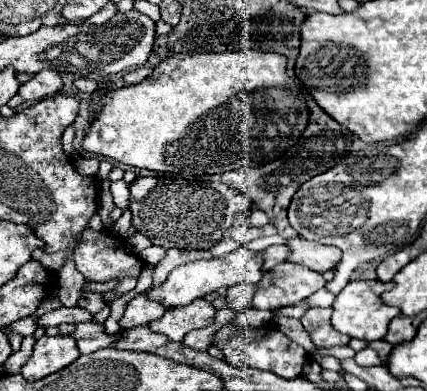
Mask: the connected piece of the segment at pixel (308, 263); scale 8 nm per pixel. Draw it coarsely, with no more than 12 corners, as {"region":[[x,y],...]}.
{"region":[[302,237],[286,239],[288,261],[334,271],[342,251]]}

